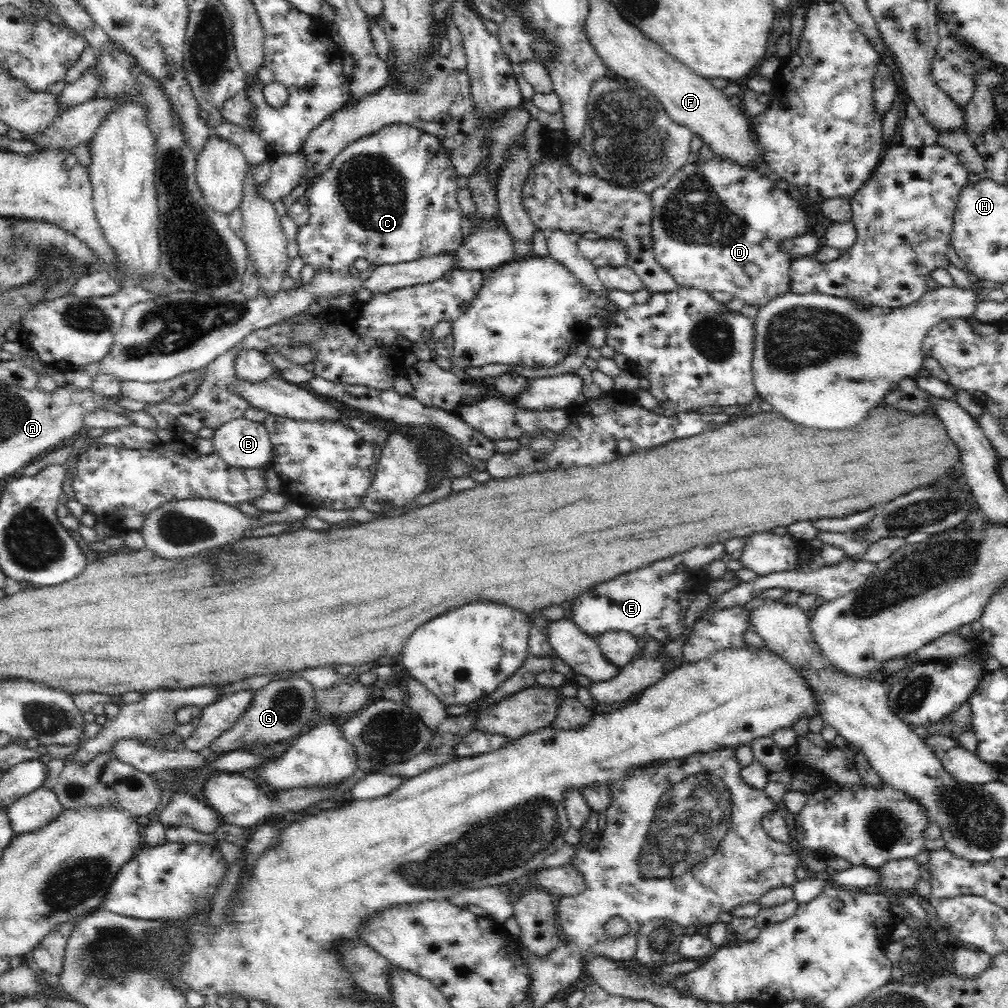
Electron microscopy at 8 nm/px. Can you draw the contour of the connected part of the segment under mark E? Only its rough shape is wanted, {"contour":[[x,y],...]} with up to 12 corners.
{"contour":[[724,546],[694,548],[596,584],[568,604],[588,635],[664,648]]}

